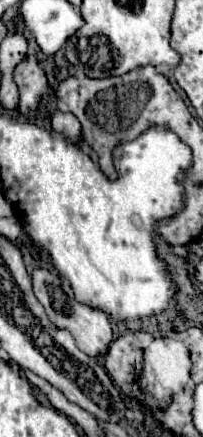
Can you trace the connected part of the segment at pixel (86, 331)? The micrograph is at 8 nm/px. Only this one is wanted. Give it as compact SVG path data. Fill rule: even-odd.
M35 269L33 271L33 291L35 291L35 297L39 299L39 303L45 307L45 313L51 319L51 323L57 329L67 329L73 335L73 339L81 351L85 351L89 357L99 357L109 349L109 345L113 341L109 317L105 317L105 313L101 313L99 309L89 309L87 305L77 303L67 281L61 281L61 277L51 275L49 271Z

